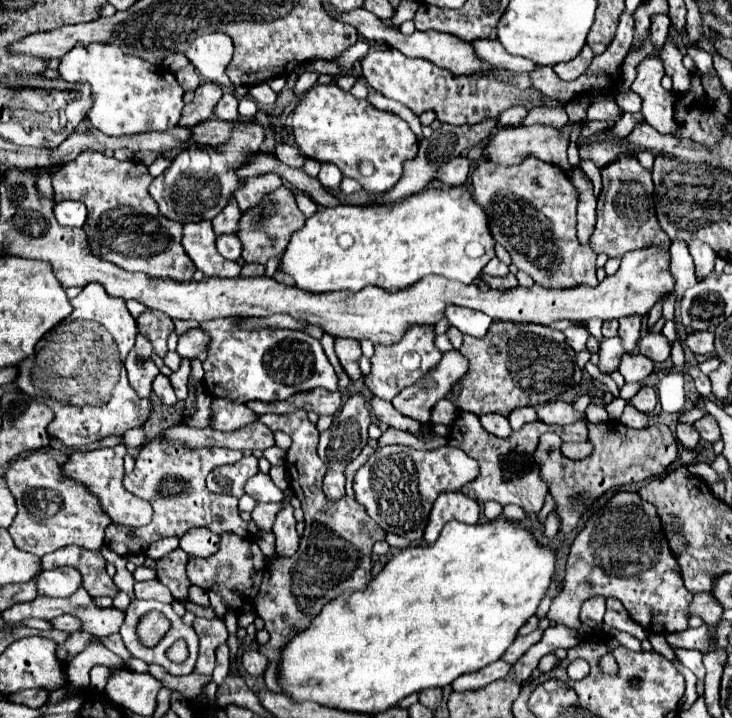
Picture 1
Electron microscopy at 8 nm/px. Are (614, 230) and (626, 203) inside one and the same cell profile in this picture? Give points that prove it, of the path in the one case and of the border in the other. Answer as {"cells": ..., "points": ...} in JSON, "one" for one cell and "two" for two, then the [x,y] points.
{"cells":"one","points":[[623,217]]}

